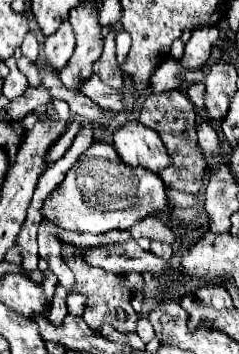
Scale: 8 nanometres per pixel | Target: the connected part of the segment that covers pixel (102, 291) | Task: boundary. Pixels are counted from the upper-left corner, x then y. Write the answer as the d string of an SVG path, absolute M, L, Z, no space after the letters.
M63 243L63 257L67 261L67 265L71 267L71 271L75 273L75 285L71 289L71 293L83 293L87 303L85 303L85 313L83 313L83 321L95 331L95 335L99 335L99 329L101 325L107 321L107 317L115 315L115 307L123 307L127 313L127 319L121 322L117 319L118 323L111 324L116 330L122 333L129 333L136 331L136 322L139 319L139 315L133 311L131 307L131 293L127 293L125 285L123 285L123 279L121 275L117 273L111 273L111 271L105 271L105 269L95 269L91 265L87 265L87 261L83 261L83 257L79 257L79 247L75 247L73 243Z

